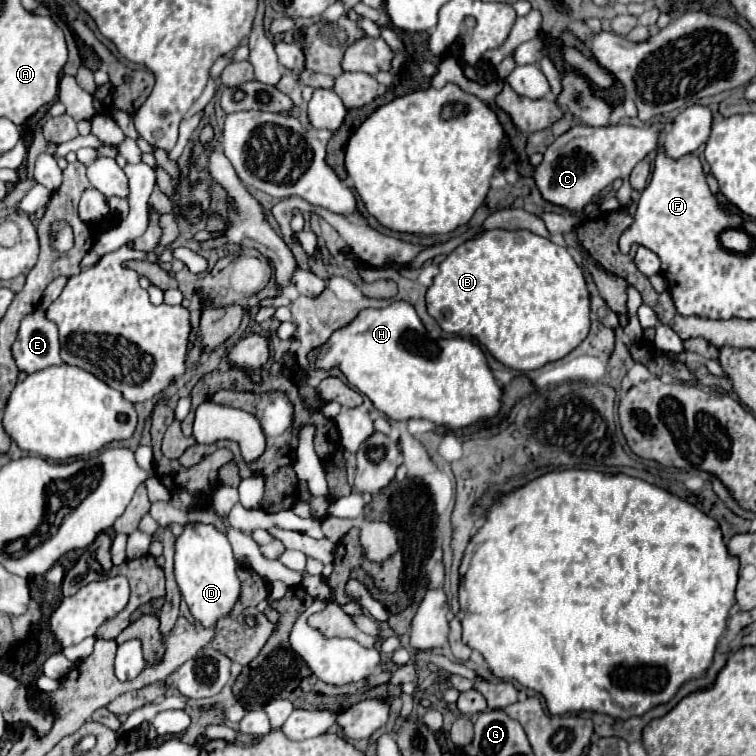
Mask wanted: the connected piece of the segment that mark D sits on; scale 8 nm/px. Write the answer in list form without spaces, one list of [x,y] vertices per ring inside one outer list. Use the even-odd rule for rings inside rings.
[[[186,525],[186,531],[176,541],[174,571],[182,597],[198,625],[214,627],[218,621],[230,617],[232,607],[240,599],[240,579],[236,569],[238,561],[224,533],[212,525]]]

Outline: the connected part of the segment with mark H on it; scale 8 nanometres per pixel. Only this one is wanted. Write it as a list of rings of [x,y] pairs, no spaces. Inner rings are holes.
[[[394,301],[384,309],[364,309],[352,323],[334,331],[328,343],[322,343],[308,355],[312,369],[332,371],[338,369],[346,377],[348,385],[352,385],[358,393],[368,397],[374,407],[384,413],[392,421],[406,421],[406,419],[428,419],[436,425],[448,429],[460,429],[466,425],[476,423],[478,419],[494,417],[500,409],[500,385],[496,383],[482,349],[466,339],[452,337],[442,339],[442,347],[428,337],[424,339],[424,325],[416,315],[414,307],[406,301]]]

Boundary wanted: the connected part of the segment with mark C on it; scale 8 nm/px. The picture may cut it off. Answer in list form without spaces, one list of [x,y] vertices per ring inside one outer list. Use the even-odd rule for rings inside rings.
[[[574,125],[564,135],[556,137],[552,145],[548,145],[542,163],[534,169],[534,181],[540,191],[540,195],[554,205],[564,207],[566,211],[572,211],[572,215],[582,215],[584,207],[594,201],[604,187],[608,187],[614,179],[628,179],[630,171],[638,161],[642,161],[650,151],[656,149],[658,143],[658,127],[656,125],[644,125],[644,127],[632,127],[632,125],[612,125],[612,127],[586,127],[586,125]]]

